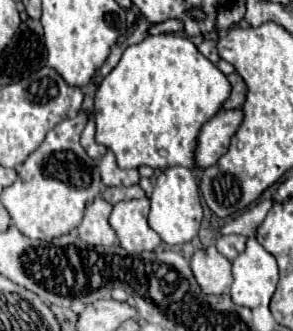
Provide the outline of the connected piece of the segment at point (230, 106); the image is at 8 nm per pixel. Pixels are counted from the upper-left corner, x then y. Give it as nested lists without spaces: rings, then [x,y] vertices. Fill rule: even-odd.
[[[229,74],[227,76],[229,84],[231,84],[231,96],[225,100],[223,104],[223,110],[235,110],[235,108],[241,108],[241,104],[245,102],[245,82],[243,78],[239,78],[239,74]]]

